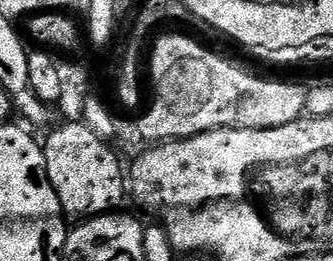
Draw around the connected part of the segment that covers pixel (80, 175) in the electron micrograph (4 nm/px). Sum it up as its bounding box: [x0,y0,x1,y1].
[43,122,127,218]

